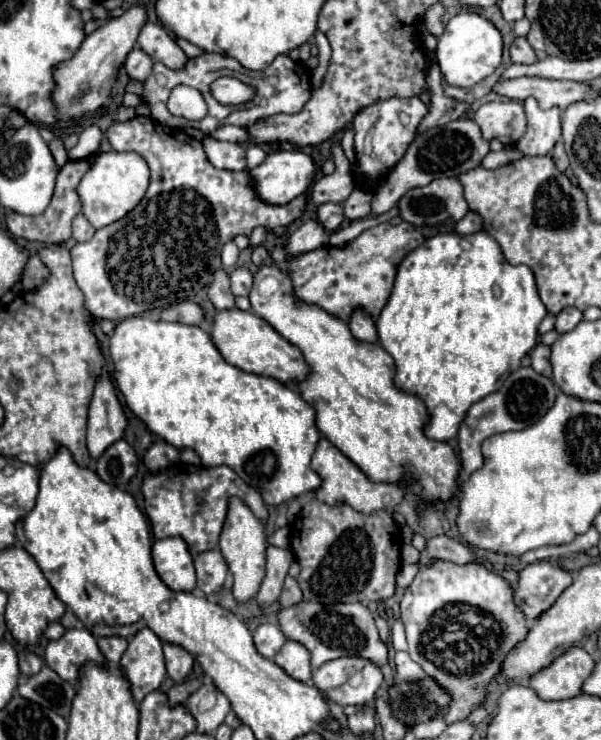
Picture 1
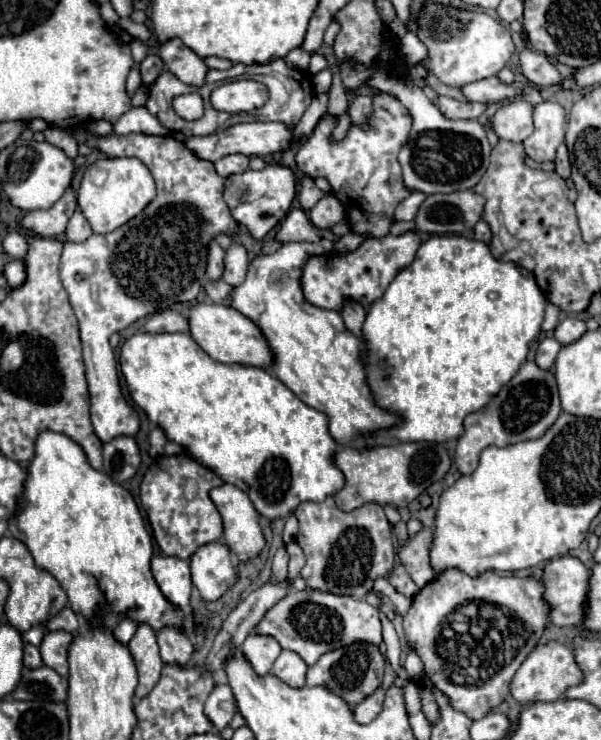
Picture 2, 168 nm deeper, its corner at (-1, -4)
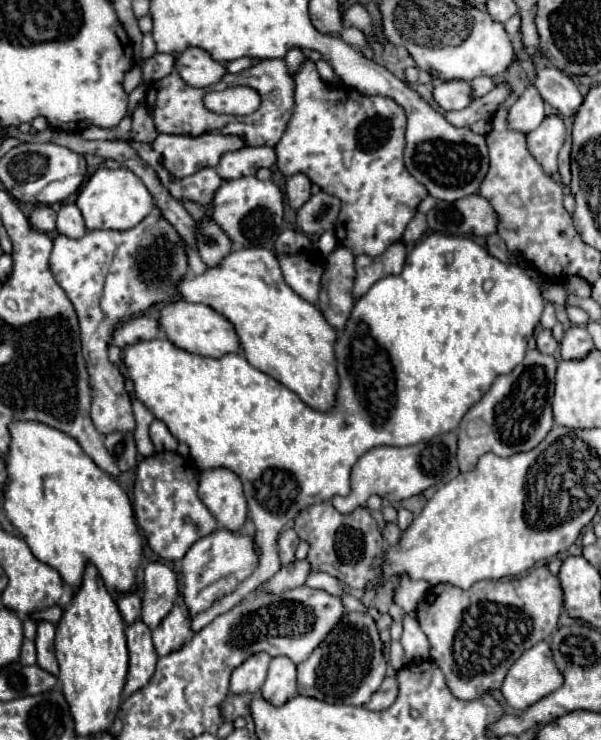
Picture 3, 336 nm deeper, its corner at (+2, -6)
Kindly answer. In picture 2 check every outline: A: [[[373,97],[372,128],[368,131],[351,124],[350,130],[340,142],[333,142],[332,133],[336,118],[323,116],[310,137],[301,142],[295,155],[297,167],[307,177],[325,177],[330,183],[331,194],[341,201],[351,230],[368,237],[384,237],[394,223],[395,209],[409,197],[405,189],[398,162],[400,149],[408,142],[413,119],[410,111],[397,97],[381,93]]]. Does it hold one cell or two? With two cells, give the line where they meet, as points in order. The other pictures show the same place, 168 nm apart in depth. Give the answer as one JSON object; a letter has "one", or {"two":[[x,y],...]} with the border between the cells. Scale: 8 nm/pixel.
{"A":"one"}

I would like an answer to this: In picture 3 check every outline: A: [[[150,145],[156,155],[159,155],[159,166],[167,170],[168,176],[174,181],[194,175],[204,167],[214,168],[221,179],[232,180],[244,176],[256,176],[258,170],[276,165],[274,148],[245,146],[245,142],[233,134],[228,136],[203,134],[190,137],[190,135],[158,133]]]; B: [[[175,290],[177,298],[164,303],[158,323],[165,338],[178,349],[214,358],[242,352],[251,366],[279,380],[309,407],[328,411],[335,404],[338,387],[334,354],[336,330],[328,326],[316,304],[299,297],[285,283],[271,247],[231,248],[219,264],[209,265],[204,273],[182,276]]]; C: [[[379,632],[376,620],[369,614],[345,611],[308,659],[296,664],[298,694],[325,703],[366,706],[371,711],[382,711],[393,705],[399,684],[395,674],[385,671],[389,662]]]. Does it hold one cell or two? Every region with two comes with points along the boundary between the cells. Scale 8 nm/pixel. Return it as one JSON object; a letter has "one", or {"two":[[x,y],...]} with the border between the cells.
{"A":{"two":[[246,146],[225,152],[218,159],[214,168]]},"B":{"two":[[177,297],[208,305],[224,317],[231,324],[240,351]]},"C":{"two":[[388,674],[381,682],[380,687],[370,697],[367,705]]}}

